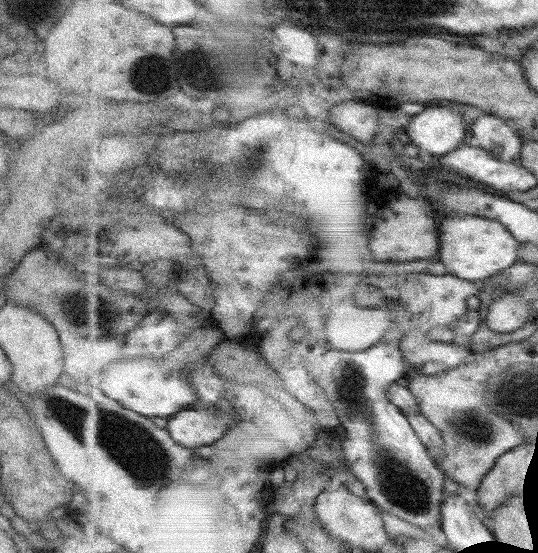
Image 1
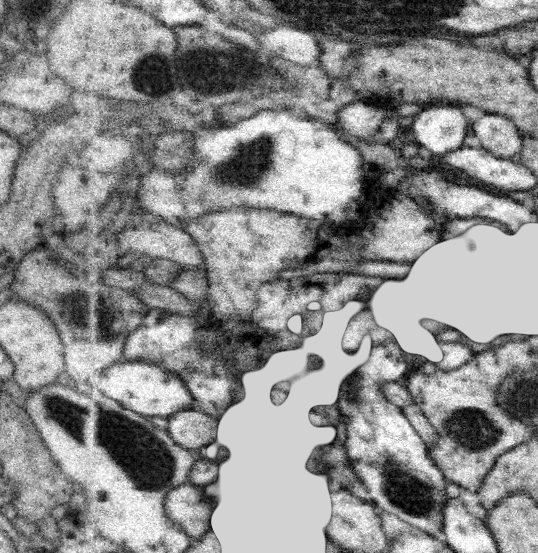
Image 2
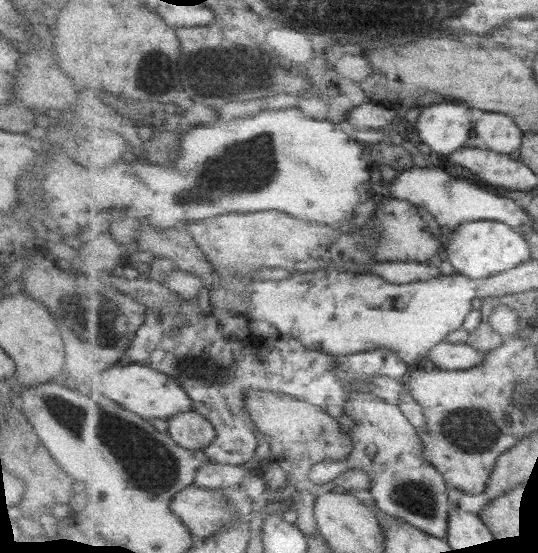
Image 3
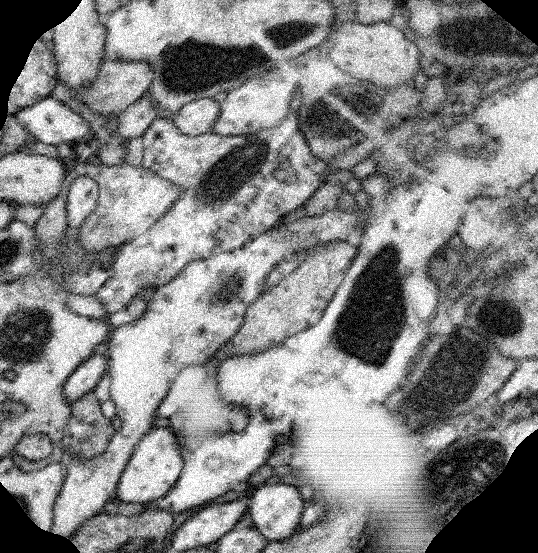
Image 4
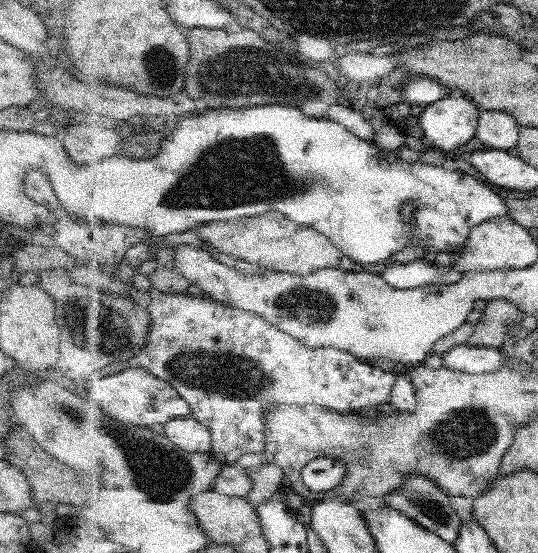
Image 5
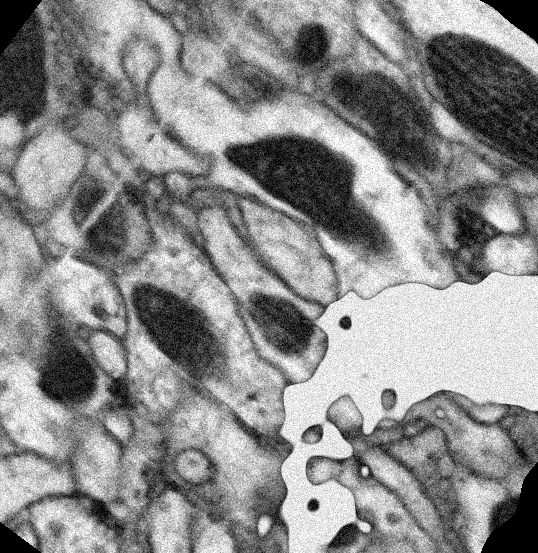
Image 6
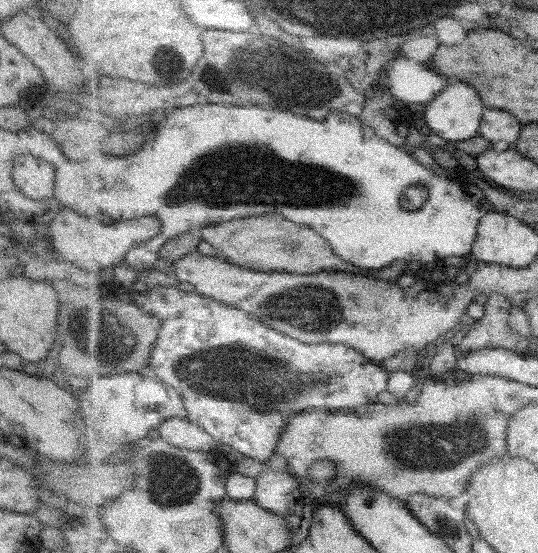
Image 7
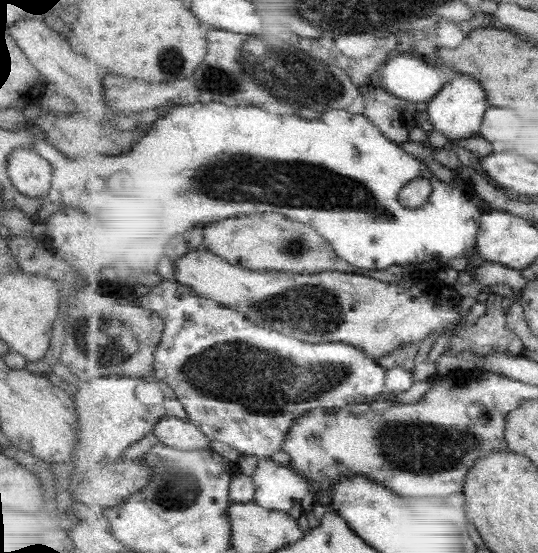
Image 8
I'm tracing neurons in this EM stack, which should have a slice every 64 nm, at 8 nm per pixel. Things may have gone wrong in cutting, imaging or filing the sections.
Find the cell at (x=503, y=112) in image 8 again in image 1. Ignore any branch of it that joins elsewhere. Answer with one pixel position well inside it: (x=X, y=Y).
(x=495, y=136)

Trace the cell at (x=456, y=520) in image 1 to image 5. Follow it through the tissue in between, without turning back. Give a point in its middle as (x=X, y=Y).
(x=476, y=545)

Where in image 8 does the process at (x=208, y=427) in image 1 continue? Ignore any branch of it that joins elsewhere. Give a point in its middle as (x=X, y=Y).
(x=174, y=432)

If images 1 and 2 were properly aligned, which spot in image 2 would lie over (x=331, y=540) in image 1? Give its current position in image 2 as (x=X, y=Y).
(x=331, y=540)

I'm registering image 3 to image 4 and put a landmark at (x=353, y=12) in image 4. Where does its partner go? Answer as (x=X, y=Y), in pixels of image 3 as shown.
(x=10, y=377)

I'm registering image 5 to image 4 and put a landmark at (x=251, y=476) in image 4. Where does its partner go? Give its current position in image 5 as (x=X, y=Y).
(x=436, y=166)

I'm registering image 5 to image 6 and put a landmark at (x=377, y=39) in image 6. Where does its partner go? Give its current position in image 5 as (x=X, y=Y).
(x=213, y=22)

